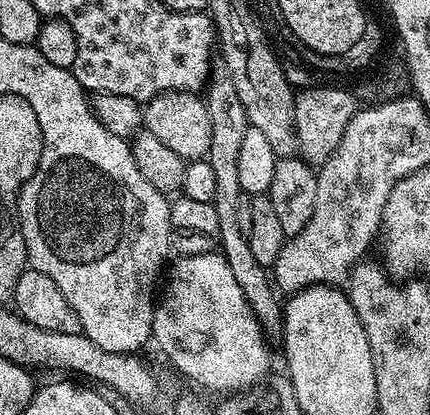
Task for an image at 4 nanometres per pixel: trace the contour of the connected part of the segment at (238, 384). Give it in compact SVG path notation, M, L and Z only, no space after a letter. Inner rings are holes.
M220 252L187 254L176 260L178 262L174 266L172 263L168 267L163 289L153 307L152 341L155 346L157 342L158 348L169 357L170 364L183 377L190 378L197 386L202 386L197 387L202 391L214 390L217 396L229 396L260 383L270 373L269 346L265 343L267 334L262 330L255 312L251 312L251 304L247 304L243 288L239 288L238 282L235 281L231 264L227 264L224 254Z

